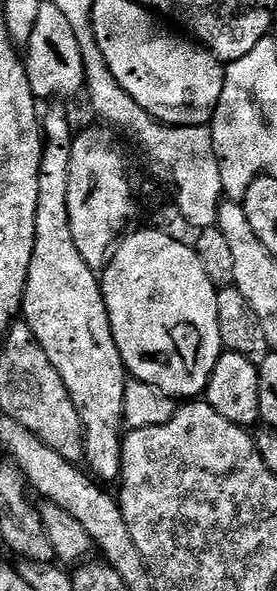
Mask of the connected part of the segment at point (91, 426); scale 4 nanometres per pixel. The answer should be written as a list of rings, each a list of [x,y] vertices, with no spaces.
[[[52,111],[42,119],[42,138],[44,144],[44,156],[42,157],[42,165],[40,166],[40,176],[38,177],[38,217],[36,218],[36,240],[34,241],[34,257],[30,261],[30,277],[26,281],[26,293],[24,294],[24,305],[22,308],[22,319],[30,325],[30,329],[34,333],[34,337],[38,341],[38,345],[42,345],[42,349],[46,353],[46,357],[50,357],[50,365],[54,365],[54,369],[58,369],[58,377],[62,377],[62,381],[66,385],[66,389],[70,393],[70,397],[74,401],[74,409],[78,409],[78,417],[84,426],[84,453],[86,463],[92,466],[91,474],[97,480],[112,479],[112,481],[120,478],[120,451],[122,448],[122,428],[124,427],[124,402],[126,401],[126,389],[130,382],[130,376],[124,369],[124,362],[118,353],[118,345],[114,341],[114,333],[110,329],[110,317],[106,313],[106,301],[104,295],[100,292],[100,280],[97,272],[90,269],[90,265],[86,265],[86,261],[82,261],[82,253],[78,253],[78,245],[74,245],[74,233],[70,233],[70,209],[68,208],[68,198],[70,197],[70,157],[72,156],[72,140],[74,138],[74,130],[68,124],[68,119],[60,111]]]

